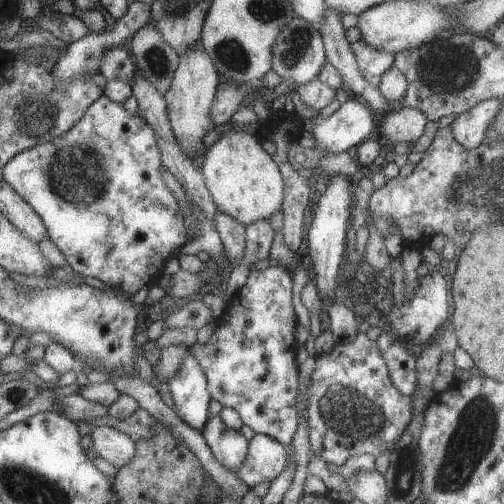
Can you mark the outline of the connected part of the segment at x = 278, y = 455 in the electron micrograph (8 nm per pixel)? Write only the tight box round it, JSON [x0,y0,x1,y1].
[233,433,287,486]

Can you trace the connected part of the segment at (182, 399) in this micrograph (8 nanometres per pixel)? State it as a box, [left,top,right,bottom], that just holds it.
[169,348,211,433]

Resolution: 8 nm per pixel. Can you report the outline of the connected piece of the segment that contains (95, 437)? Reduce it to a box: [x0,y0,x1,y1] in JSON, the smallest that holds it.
[91,426,135,469]

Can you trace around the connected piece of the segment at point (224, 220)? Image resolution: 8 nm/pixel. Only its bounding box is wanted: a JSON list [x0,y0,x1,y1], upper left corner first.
[212,211,245,263]

